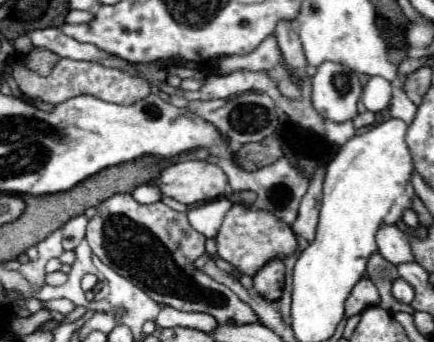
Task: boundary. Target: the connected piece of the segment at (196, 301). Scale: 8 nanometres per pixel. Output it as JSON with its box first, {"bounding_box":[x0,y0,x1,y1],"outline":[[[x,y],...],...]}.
{"bounding_box":[86,194,260,324],"outline":[[[114,194],[112,198],[104,200],[96,208],[96,216],[88,222],[86,228],[86,240],[92,248],[92,252],[106,264],[112,266],[120,276],[128,278],[132,284],[136,284],[140,290],[144,290],[154,302],[172,306],[182,312],[206,312],[212,314],[218,324],[260,324],[254,310],[244,304],[228,286],[216,282],[214,278],[206,276],[202,270],[194,268],[194,260],[204,254],[206,236],[196,232],[186,214],[172,210],[164,202],[154,204],[138,204],[130,194]]]}

